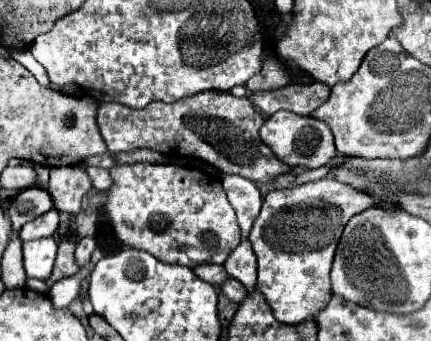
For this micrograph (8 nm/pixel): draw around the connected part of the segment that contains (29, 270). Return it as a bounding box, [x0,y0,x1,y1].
[23,237,57,281]

